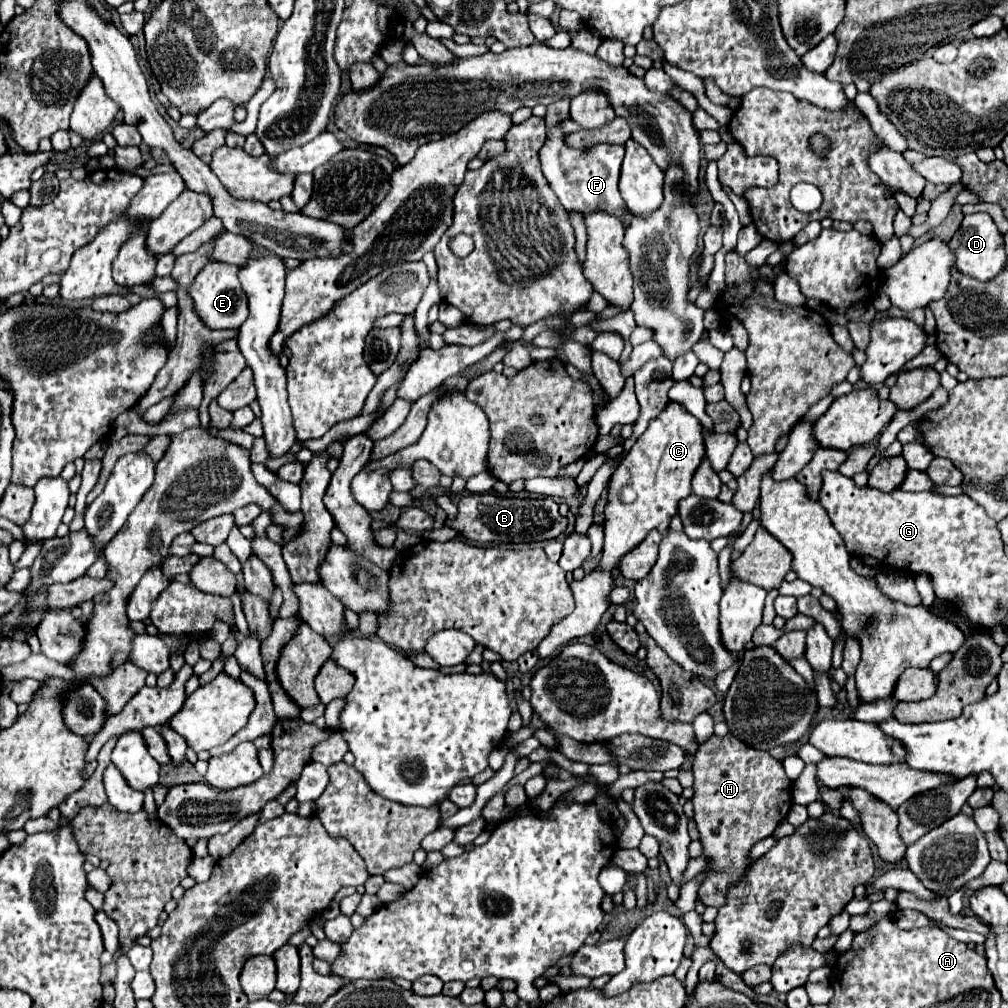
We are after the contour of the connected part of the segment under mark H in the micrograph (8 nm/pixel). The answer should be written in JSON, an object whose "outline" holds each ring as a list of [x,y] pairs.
{"outline":[[[712,735],[700,745],[692,763],[694,771],[694,821],[702,841],[702,857],[708,861],[706,879],[698,887],[698,899],[706,907],[722,907],[730,885],[752,865],[750,849],[754,843],[770,837],[786,819],[792,807],[790,785],[784,767],[768,751],[752,749],[734,735]]]}

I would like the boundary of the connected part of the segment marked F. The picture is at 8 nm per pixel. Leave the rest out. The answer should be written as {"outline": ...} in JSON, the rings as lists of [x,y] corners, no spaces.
{"outline":[[[556,125],[548,131],[544,147],[540,149],[540,163],[544,177],[548,179],[550,187],[554,189],[556,197],[564,205],[564,209],[570,213],[594,213],[604,211],[608,215],[614,215],[622,219],[624,215],[632,215],[632,211],[626,207],[620,191],[618,191],[618,179],[620,179],[620,165],[624,159],[624,147],[622,145],[594,145],[586,149],[574,149],[566,145],[566,133]]]}

